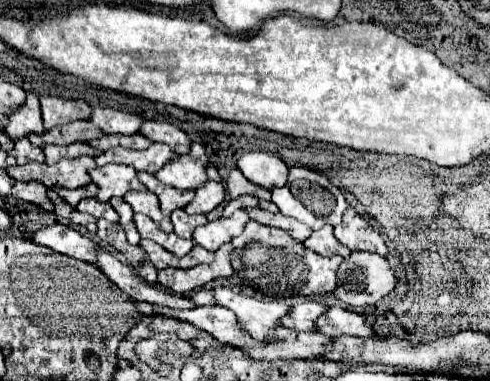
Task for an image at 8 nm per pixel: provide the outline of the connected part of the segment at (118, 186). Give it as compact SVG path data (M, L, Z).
M106 164L90 172L92 182L98 186L96 200L108 202L114 196L124 196L128 190L146 190L144 184L136 178L136 170L124 164Z

